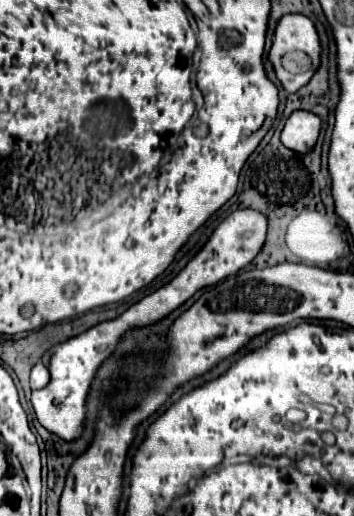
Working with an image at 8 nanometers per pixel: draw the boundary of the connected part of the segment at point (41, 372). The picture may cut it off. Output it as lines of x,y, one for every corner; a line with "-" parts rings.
38,362
38,364
32,368
32,376
30,376
32,390
44,388
48,382
50,382
50,372
48,372
48,368
46,368
42,362

